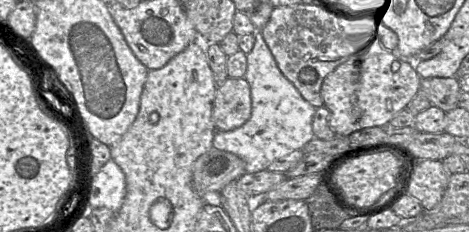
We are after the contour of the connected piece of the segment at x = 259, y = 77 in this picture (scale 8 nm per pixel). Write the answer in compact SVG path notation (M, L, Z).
M256 31L254 36L255 44L247 54L244 76L251 91L251 116L239 128L216 131L213 138L213 148L240 157L245 163L245 173L250 174L267 170L272 162L295 150L302 150L315 137L312 120L316 110L280 71L262 32Z

